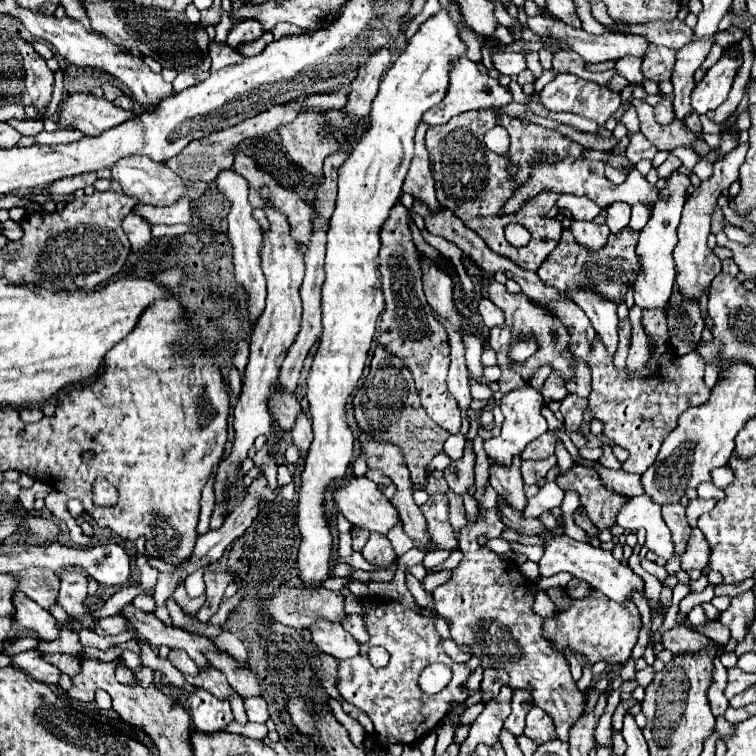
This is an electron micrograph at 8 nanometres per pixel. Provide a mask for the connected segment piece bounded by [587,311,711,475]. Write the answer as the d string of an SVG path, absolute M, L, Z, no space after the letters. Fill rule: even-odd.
M643 311L643 327L649 335L653 335L657 349L641 373L627 375L625 371L617 371L611 355L603 351L603 343L599 343L599 339L595 339L593 351L587 359L593 375L593 391L587 397L589 409L593 411L593 417L605 423L603 435L629 451L629 459L623 463L623 471L637 475L643 475L651 467L663 441L677 427L681 413L707 403L711 395L703 383L705 361L697 351L691 351L683 357L675 355L669 345L665 315L659 315L659 311Z

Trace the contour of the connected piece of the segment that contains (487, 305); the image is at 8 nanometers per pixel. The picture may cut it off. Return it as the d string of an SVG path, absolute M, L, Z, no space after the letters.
M481 299L481 301L479 301L479 313L481 313L483 323L485 323L489 329L499 327L499 325L505 323L503 311L501 311L495 303L491 303L489 299Z

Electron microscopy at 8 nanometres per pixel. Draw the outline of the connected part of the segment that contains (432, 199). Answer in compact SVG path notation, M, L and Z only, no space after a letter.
M421 123L417 127L417 133L415 133L415 157L413 157L413 163L411 163L409 173L405 177L403 191L407 191L413 197L419 195L419 199L423 199L429 207L435 209L441 203L437 203L437 197L435 197L435 185L433 185L433 175L431 175L429 153L425 149L425 131L427 131L427 125Z

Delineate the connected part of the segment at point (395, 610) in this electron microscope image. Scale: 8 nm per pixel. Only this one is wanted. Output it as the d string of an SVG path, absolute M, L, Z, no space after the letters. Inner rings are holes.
M375 599L363 601L363 607L369 615L365 621L365 627L367 627L371 639L367 643L361 643L359 657L339 663L337 687L349 703L359 707L373 719L375 733L377 733L377 739L381 745L385 741L399 741L403 745L417 743L427 731L433 731L443 721L443 717L449 711L451 701L461 703L467 699L461 683L469 677L471 669L467 669L465 665L453 663L443 653L443 649L439 645L441 635L435 631L431 617L421 617L419 613L403 607L401 603L387 605L387 603L381 603ZM373 645L381 645L391 653L391 661L387 667L377 669L369 663L367 653L369 653L369 647L373 647ZM431 663L443 663L443 665L451 667L451 671L453 671L453 679L449 681L449 685L435 695L427 695L425 691L419 689L419 683L417 683L423 667L427 667Z

